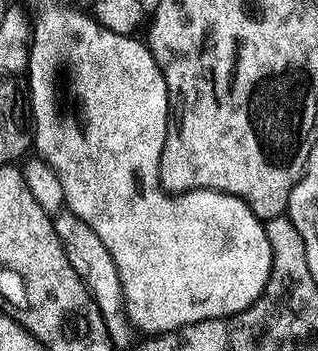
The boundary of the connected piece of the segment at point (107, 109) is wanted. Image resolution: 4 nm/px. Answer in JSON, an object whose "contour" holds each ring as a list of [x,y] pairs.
{"contour":[[[95,16],[88,21],[88,33],[92,33],[92,61],[84,65],[84,97],[60,97],[60,101],[52,101],[48,93],[36,93],[36,107],[30,111],[31,120],[40,117],[40,141],[34,145],[35,152],[43,157],[45,163],[62,179],[62,191],[67,212],[78,215],[106,243],[106,251],[110,251],[110,259],[114,259],[114,267],[118,267],[118,279],[122,279],[124,292],[124,307],[128,310],[128,320],[144,335],[169,333],[180,329],[183,325],[198,323],[209,319],[223,319],[233,317],[248,309],[266,287],[268,276],[272,270],[272,244],[264,230],[265,222],[260,221],[250,211],[250,207],[240,197],[229,193],[219,193],[216,189],[192,189],[188,193],[169,195],[160,187],[160,156],[164,150],[166,130],[170,124],[170,110],[168,107],[168,88],[166,79],[153,59],[151,51],[143,40],[135,41],[135,36],[126,33],[115,33],[105,25],[100,24]]]}

